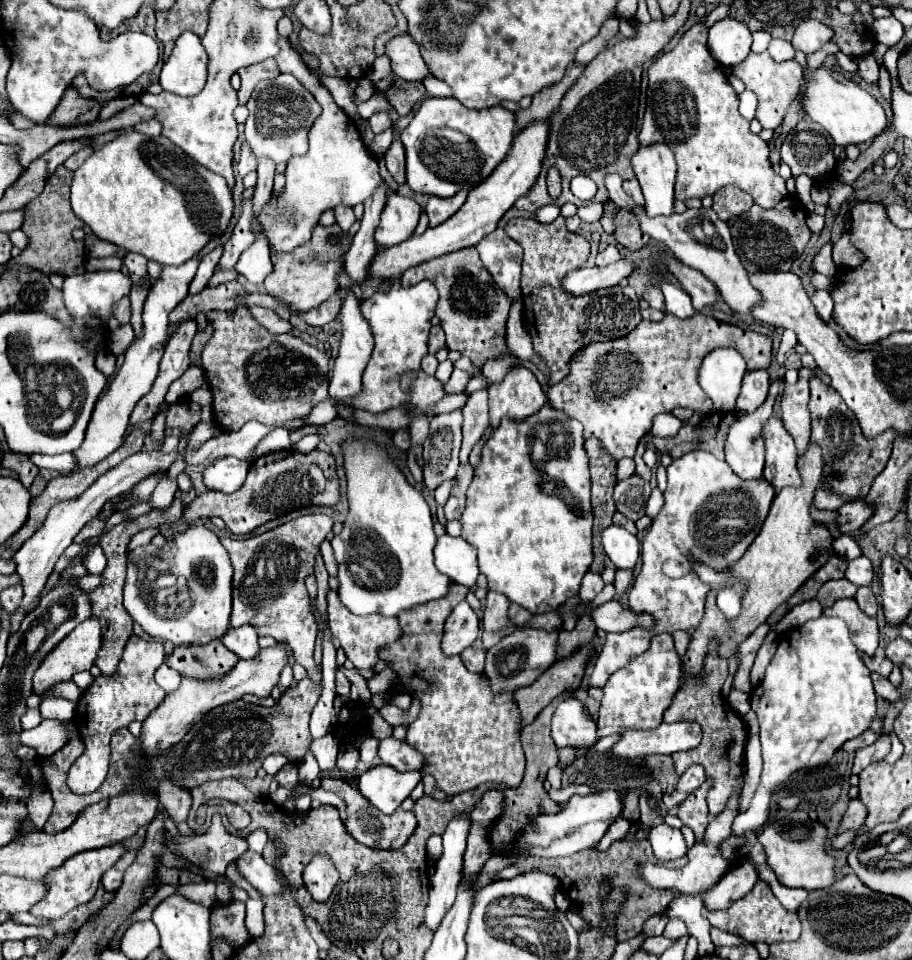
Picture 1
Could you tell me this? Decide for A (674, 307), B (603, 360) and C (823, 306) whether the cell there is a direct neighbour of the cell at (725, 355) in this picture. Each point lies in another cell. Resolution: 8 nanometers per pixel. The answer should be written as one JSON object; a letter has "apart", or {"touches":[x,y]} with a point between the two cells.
{"A":"apart","B":{"touches":[701,362]},"C":"apart"}

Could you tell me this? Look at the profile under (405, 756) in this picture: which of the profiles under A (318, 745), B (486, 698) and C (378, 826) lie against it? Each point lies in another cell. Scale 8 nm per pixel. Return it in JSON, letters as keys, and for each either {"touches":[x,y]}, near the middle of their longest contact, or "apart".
{"A":"apart","B":{"touches":[420,752]},"C":"apart"}

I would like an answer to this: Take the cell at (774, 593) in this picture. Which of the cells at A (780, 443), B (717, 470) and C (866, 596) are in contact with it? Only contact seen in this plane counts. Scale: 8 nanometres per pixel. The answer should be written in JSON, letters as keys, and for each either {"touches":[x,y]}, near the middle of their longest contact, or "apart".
{"A":{"touches":[793,485]},"B":{"touches":[759,531]},"C":"apart"}

